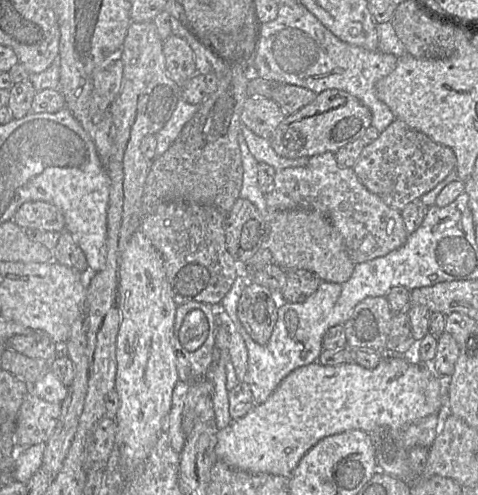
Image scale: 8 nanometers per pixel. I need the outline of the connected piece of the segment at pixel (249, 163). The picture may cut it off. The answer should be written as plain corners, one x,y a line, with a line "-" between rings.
241,132
238,135
238,143
243,166
243,183
240,197
251,201
259,210
261,215
269,220
265,194
261,190
258,182
258,161
250,152

